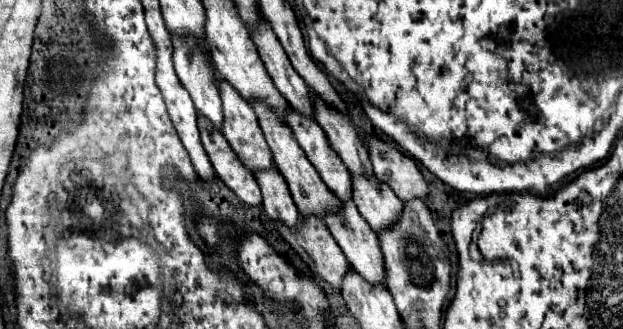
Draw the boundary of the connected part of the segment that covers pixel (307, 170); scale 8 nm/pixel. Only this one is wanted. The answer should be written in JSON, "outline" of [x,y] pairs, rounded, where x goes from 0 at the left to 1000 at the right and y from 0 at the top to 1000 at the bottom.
{"outline":[[[408,310],[404,328],[408,328],[408,340],[411,340],[414,365],[417,365],[417,383],[421,383],[421,401],[427,413],[427,432],[430,432],[437,468],[440,468],[440,498],[443,498],[446,523],[456,535],[456,547],[459,547],[459,559],[465,571],[465,590],[469,590],[469,602],[472,602],[472,614],[475,614],[475,626],[482,638],[482,657],[485,663],[504,657],[504,663],[520,669],[526,650],[543,650],[549,638],[546,608],[517,559],[514,535],[507,529],[504,505],[488,474],[488,456],[478,444],[478,432],[469,413],[469,401],[462,389],[456,389],[456,377],[449,377],[443,347],[433,328],[427,328],[424,316]]]}

